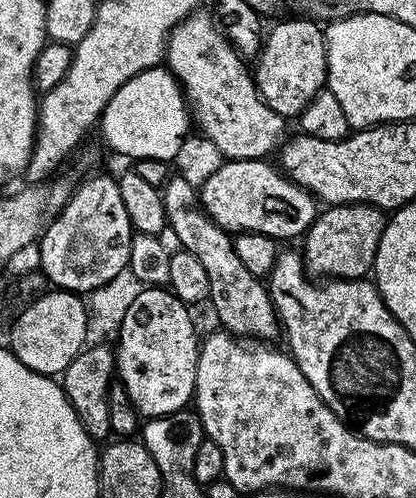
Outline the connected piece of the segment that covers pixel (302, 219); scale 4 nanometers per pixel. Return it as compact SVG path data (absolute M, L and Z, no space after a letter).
M237 156L222 161L221 167L199 187L201 208L211 221L233 236L259 232L278 240L300 239L317 218L319 203L273 162L274 167L265 161L269 160L257 156Z

